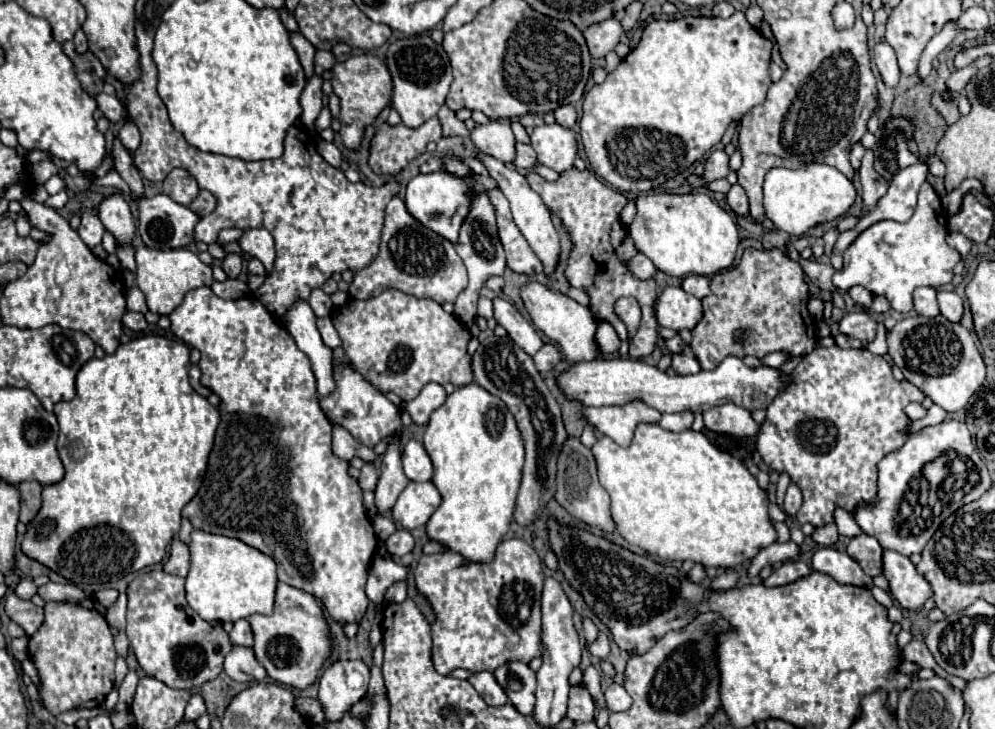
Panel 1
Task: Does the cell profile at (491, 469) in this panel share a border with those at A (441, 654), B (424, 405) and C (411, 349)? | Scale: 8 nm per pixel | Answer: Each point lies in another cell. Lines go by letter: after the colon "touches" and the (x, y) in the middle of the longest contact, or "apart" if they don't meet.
A: touches (477, 560)
B: touches (434, 410)
C: touches (465, 384)

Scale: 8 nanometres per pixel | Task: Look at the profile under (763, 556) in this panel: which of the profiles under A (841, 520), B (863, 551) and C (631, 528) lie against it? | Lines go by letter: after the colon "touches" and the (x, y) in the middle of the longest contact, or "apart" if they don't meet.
A: apart
B: apart
C: touches (762, 548)

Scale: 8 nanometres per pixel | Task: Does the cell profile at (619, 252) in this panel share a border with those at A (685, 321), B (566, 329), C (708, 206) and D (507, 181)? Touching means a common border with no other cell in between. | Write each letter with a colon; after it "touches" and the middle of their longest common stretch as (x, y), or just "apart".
A: touches (656, 319)
B: touches (593, 314)
C: touches (632, 240)
D: touches (537, 193)

